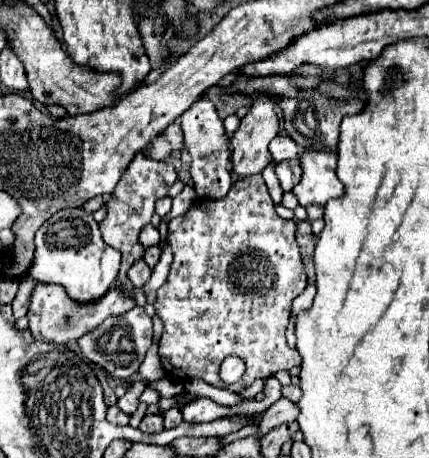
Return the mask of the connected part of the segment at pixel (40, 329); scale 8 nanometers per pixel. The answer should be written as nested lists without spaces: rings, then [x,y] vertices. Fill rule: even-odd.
[[[38,282],[36,288],[34,288],[34,294],[32,294],[30,310],[28,310],[30,332],[36,340],[66,344],[70,340],[78,340],[80,336],[84,336],[84,332],[96,328],[106,318],[122,316],[124,312],[128,312],[134,306],[136,304],[134,304],[132,298],[122,296],[114,288],[108,292],[108,296],[104,296],[104,300],[98,300],[96,304],[72,304],[72,300],[68,300],[68,294],[58,284],[40,284]]]

